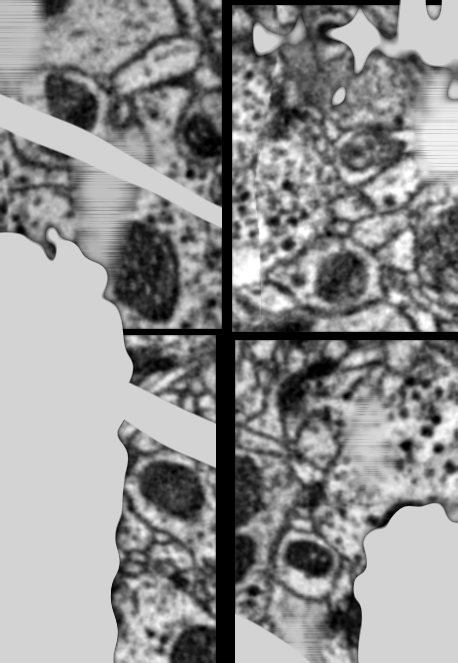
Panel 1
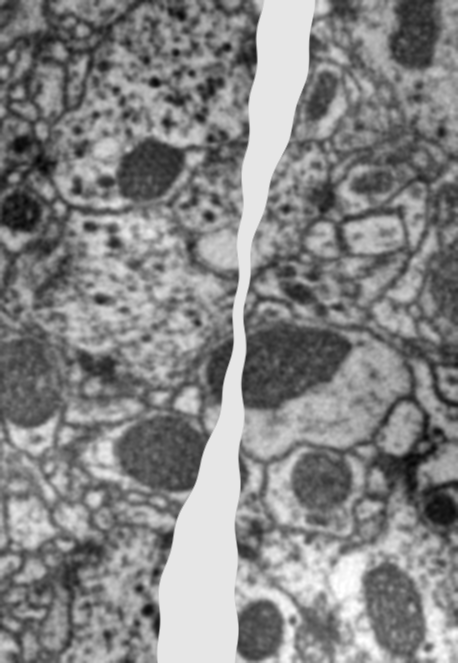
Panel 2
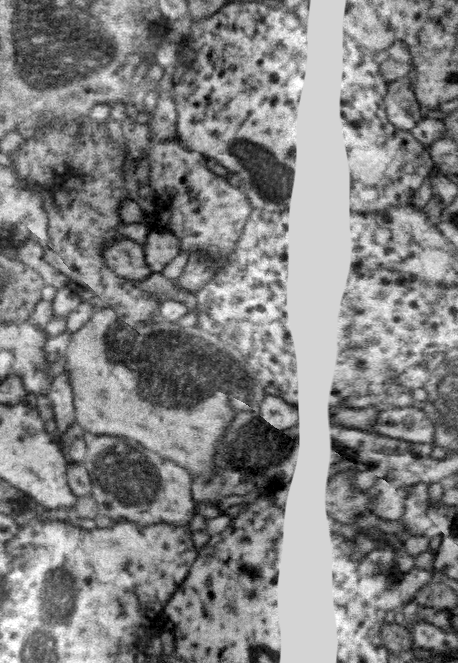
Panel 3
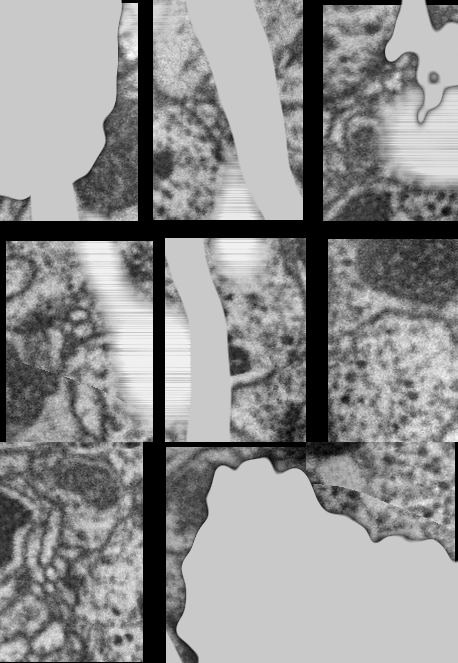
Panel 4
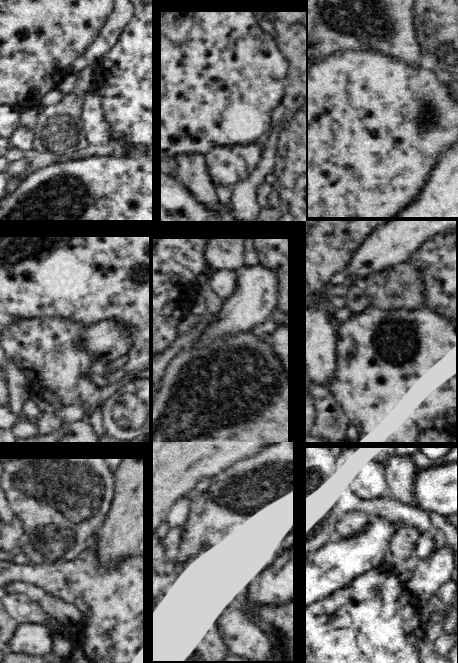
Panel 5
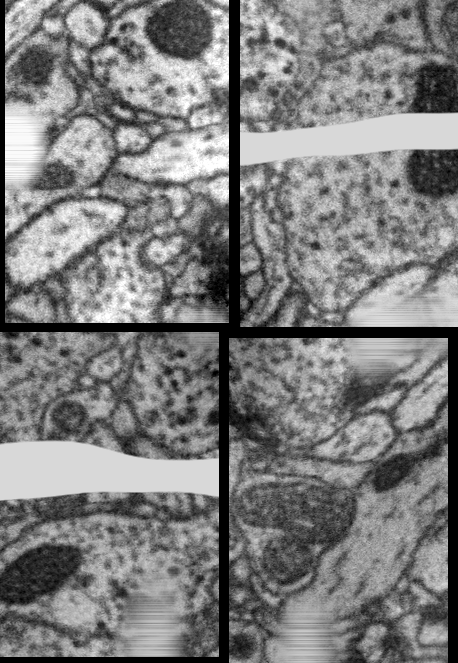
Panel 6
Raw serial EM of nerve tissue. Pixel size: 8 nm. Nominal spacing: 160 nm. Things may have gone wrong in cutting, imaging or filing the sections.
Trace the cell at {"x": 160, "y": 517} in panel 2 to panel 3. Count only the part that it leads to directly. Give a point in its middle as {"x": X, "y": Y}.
{"x": 335, "y": 499}

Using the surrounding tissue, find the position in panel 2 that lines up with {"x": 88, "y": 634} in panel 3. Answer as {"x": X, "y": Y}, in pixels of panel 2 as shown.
{"x": 364, "y": 647}

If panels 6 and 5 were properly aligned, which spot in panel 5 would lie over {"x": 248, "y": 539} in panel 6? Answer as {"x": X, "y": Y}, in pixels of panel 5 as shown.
{"x": 7, "y": 523}

